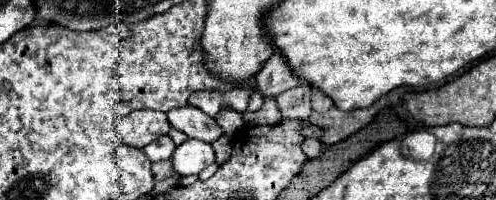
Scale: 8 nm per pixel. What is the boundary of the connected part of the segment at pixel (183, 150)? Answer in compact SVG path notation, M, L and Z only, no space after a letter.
M188 139L180 147L176 147L172 155L172 165L178 175L192 175L192 173L198 175L210 163L214 163L214 151L210 143L204 141Z

